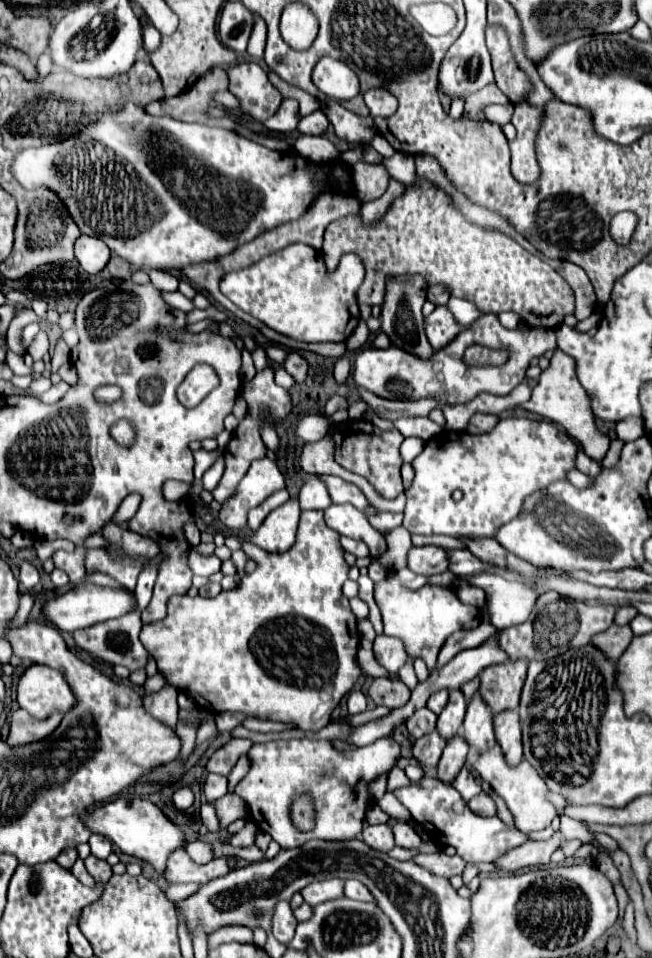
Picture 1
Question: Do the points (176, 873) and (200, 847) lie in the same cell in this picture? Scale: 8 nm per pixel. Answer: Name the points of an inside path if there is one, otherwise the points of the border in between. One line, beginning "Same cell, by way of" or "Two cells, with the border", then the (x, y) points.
Two cells, with the border (185, 850), (187, 852), (187, 855), (189, 855), (189, 857), (199, 865), (204, 865), (205, 863), (209, 863), (209, 861), (214, 861), (216, 858)

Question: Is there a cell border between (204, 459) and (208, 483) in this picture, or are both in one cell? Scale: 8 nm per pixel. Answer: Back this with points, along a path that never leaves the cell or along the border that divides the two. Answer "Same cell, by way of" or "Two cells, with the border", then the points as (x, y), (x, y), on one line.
Two cells, with the border (200, 483), (202, 480), (202, 476), (205, 474), (205, 471), (208, 471), (219, 460), (219, 457), (222, 456)

